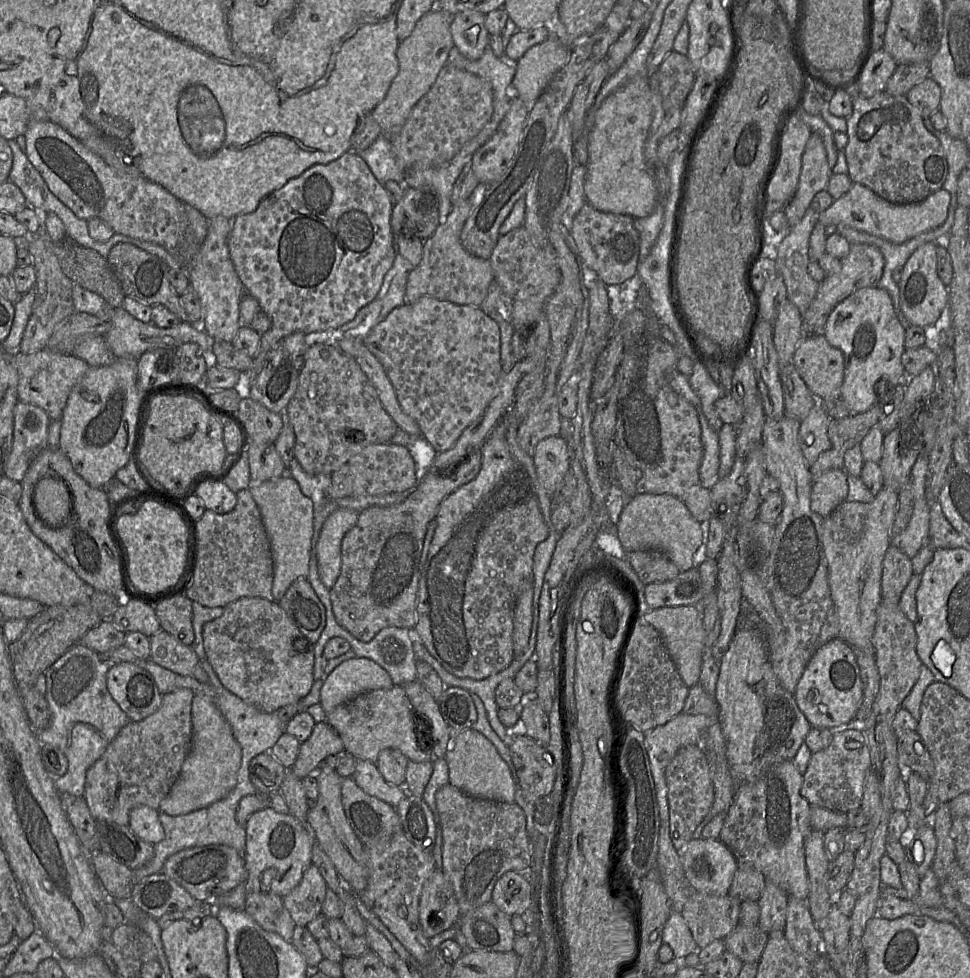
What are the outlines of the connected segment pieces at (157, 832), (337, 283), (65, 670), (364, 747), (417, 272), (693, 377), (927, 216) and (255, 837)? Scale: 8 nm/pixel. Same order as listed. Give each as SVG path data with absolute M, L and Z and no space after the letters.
M139 806L131 810L128 827L140 839L152 845L165 837L158 811L148 806Z
M347 152L329 164L316 164L308 168L300 176L290 179L280 189L266 196L255 211L234 218L227 240L231 260L245 291L259 302L261 312L265 313L271 321L270 328L261 335L259 353L267 353L294 332L308 334L337 329L352 320L361 308L378 295L384 277L396 255L395 239L390 225L392 206L387 192L377 181L366 162L357 153Z
M76 643L44 672L50 721L45 729L36 733L40 743L57 747L67 758L67 772L54 778L55 787L61 795L84 796L88 769L103 755L118 732L130 722L107 689L109 668L110 664L102 661L97 652Z
M394 685L393 687L391 687L389 689L377 689L377 690L371 690L371 691L367 691L367 692L358 694L355 697L353 697L352 699L338 705L332 711L328 712L326 715L326 722L340 736L340 738L343 742L345 752L347 752L349 755L353 756L355 759L368 760L368 761L375 763L375 761L378 757L378 754L381 750L386 749L386 748L393 748L393 749L399 750L403 755L405 755L408 758L409 761L423 762L423 761L433 761L434 760L434 758L431 754L431 739L430 739L430 737L429 737L430 745L428 745L426 747L426 742L427 742L428 736L427 736L427 734L424 733L424 730L426 731L426 733L427 733L427 730L424 725L421 725L418 722L417 718L414 715L414 711L410 705L410 701L407 697L403 687L400 685Z
M479 183L467 199L453 205L448 217L442 219L435 232L423 242L422 259L407 277L407 303L414 303L422 297L475 307L483 302L494 279L493 270L488 259L475 257L465 250L460 241L460 233L486 188L487 185Z
M709 360L695 361L693 371L689 376L689 384L701 402L701 410L705 415L710 427L719 431L722 427L722 421L718 417L714 403L716 400L726 395L722 387L714 382L710 376L707 364Z
M853 183L845 195L834 200L828 209L819 213L818 222L827 228L849 226L894 243L903 243L943 224L948 216L950 199L950 193L941 188L919 203L895 204L869 187Z
M266 807L248 817L245 831L246 894L268 892L285 896L298 885L303 871L311 864L312 847L316 843L312 830L291 814Z

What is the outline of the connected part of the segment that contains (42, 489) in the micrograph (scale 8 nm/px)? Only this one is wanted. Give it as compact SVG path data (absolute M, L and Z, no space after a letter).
M43 478L37 485L35 501L39 514L54 525L66 523L72 513L72 495L62 479Z

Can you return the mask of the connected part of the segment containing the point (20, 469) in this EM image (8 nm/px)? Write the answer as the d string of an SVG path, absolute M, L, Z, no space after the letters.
M20 402L14 409L14 429L10 455L4 475L21 482L33 459L48 447L51 419L38 406Z

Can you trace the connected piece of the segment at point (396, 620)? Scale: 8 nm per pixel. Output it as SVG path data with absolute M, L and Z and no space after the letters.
M478 448L451 471L430 470L420 474L413 491L401 503L387 507L372 506L358 514L357 522L342 539L341 571L334 586L329 590L337 623L355 638L369 642L380 630L390 626L413 630L416 623L419 580L423 570L422 549L428 524L435 519L441 502L449 494L477 476L481 460L482 450Z

